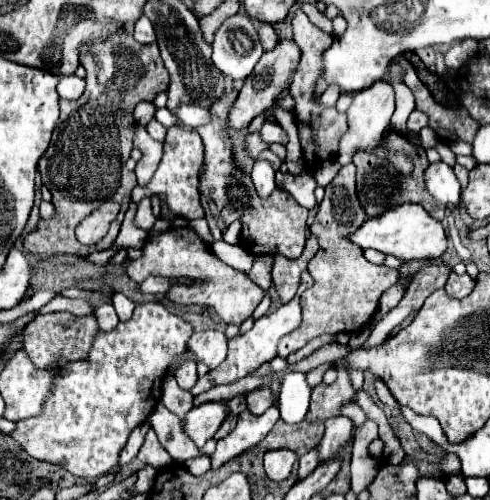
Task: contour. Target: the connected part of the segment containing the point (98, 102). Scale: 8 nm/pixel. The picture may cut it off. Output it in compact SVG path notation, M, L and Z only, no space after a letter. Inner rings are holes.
M126 29L112 33L108 39L100 41L100 43L84 43L80 47L80 61L84 63L84 69L88 71L86 75L86 91L80 99L76 101L64 101L60 99L60 119L58 119L58 131L54 131L52 143L48 147L48 151L42 155L38 171L42 175L44 185L50 189L52 193L52 205L54 205L54 215L52 219L38 223L38 227L24 239L24 247L28 253L40 257L40 259L48 259L54 255L88 255L94 251L104 251L110 249L118 237L118 223L122 223L124 217L124 209L128 209L128 201L130 201L130 193L136 187L136 175L134 171L128 171L124 167L124 161L130 157L132 151L132 135L134 135L134 119L132 119L132 111L136 107L136 103L140 101L154 101L156 93L166 91L168 83L170 83L170 75L162 63L158 45L142 45L138 41L134 41L132 33L128 33ZM102 201L118 201L122 205L122 211L116 219L116 223L112 223L108 235L98 241L96 245L82 245L76 241L74 237L74 229L76 225L88 217L94 207Z

